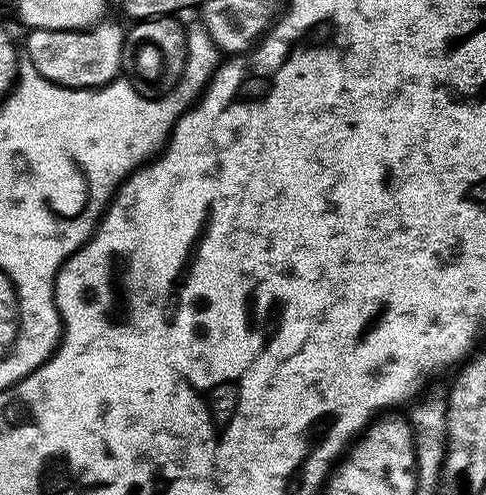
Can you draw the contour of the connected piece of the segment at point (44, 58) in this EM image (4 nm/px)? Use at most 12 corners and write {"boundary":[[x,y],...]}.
{"boundary":[[30,30],[40,76],[96,90],[123,73],[126,30]]}

